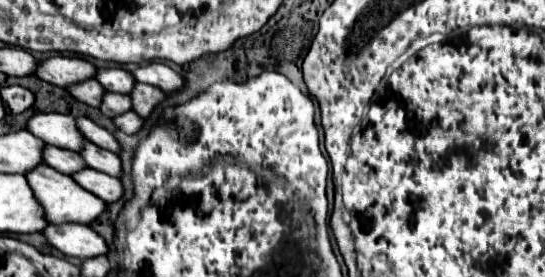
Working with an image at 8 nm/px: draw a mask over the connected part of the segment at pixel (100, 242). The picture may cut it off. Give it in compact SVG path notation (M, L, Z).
M51 224L43 232L47 240L61 250L65 256L75 256L75 258L95 258L103 256L109 252L109 246L105 240L91 228L83 224Z

